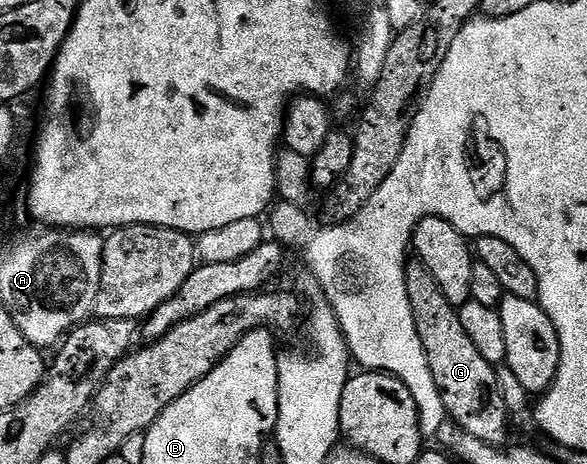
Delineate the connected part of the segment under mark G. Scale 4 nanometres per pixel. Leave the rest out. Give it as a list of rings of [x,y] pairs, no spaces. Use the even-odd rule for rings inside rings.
[[[409,261],[405,265],[405,286],[403,290],[411,301],[411,309],[415,317],[415,329],[419,333],[419,341],[423,341],[423,353],[427,353],[427,365],[431,365],[431,377],[435,377],[435,385],[443,397],[445,414],[450,420],[453,419],[462,427],[461,431],[466,435],[475,437],[481,443],[491,443],[494,445],[504,444],[508,437],[510,408],[505,406],[503,393],[499,389],[497,380],[497,367],[488,363],[475,349],[475,344],[471,342],[471,337],[467,337],[467,332],[463,330],[461,312],[458,308],[443,297],[443,289],[439,289],[439,281],[431,277],[431,273],[420,261]]]

